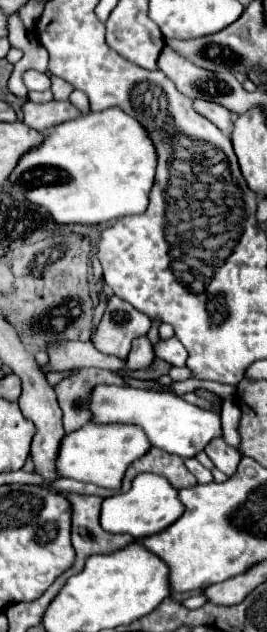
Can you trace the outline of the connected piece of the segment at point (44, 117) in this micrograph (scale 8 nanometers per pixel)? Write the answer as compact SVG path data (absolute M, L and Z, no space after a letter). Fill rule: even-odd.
M26 101L22 105L22 113L24 113L22 121L30 129L38 129L38 131L46 131L56 123L70 121L80 115L80 111L70 101L48 101L48 103Z

